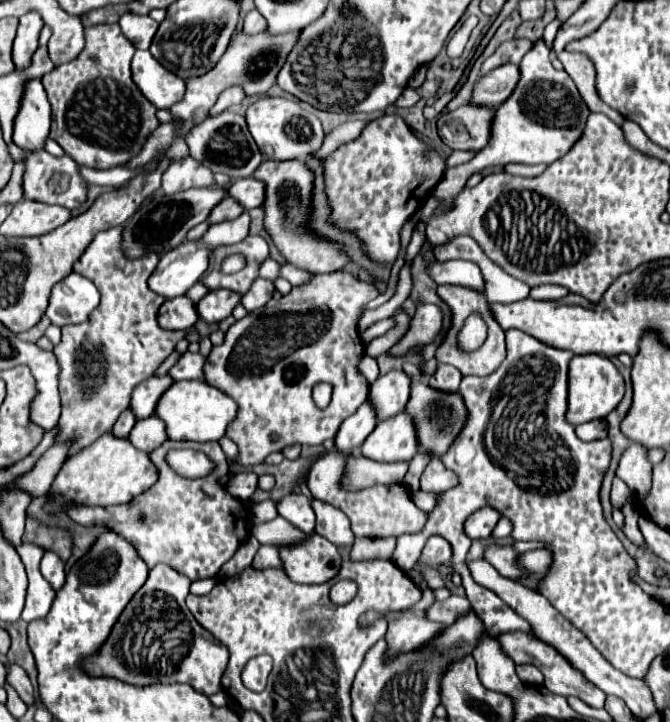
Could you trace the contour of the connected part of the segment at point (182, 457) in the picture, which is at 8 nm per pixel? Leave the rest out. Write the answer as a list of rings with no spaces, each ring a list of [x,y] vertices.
[[[172,449],[167,462],[177,474],[185,478],[203,478],[213,470],[213,462],[203,452],[192,449]]]

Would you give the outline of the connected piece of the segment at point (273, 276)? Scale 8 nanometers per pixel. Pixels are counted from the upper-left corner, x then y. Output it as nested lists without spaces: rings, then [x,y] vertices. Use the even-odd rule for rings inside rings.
[[[267,258],[263,264],[261,264],[261,270],[259,270],[259,276],[265,278],[265,280],[271,280],[275,282],[279,278],[279,264],[273,260],[273,258]]]

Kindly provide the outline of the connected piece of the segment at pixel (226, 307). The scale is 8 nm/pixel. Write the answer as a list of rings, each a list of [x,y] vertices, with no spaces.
[[[211,290],[201,302],[197,302],[197,310],[205,322],[221,322],[231,312],[235,306],[241,302],[241,294],[231,294],[231,290]]]

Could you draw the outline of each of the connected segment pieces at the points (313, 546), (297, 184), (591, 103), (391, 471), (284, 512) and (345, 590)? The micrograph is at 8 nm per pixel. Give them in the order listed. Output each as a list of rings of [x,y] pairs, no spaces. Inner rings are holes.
[[[315,532],[303,542],[281,546],[279,554],[285,574],[297,584],[323,584],[331,580],[341,566],[337,546]]]
[[[293,159],[285,161],[264,160],[261,166],[255,170],[253,178],[267,184],[265,194],[265,228],[271,234],[275,246],[281,250],[281,254],[295,266],[309,270],[309,272],[335,272],[341,266],[349,264],[347,256],[339,254],[339,246],[319,240],[313,234],[307,234],[303,228],[305,216],[309,212],[309,194],[313,186],[313,174],[307,170],[305,163]]]
[[[565,52],[565,54],[559,54],[559,62],[565,66],[565,72],[575,82],[577,90],[581,92],[581,98],[585,100],[585,104],[589,106],[591,112],[601,112],[601,114],[609,116],[611,120],[623,124],[625,118],[619,112],[615,112],[613,108],[605,106],[605,102],[601,102],[597,88],[595,88],[593,62],[589,62],[589,56],[577,54],[577,52]]]
[[[357,456],[349,462],[349,470],[345,474],[345,486],[351,490],[361,490],[367,488],[371,484],[379,484],[379,482],[403,482],[405,474],[407,474],[409,464],[407,462],[393,462],[393,464],[383,464],[383,462],[375,462],[369,460],[365,456]]]
[[[287,494],[277,502],[277,512],[295,528],[305,534],[311,534],[315,528],[315,514],[311,508],[311,500],[303,494]]]
[[[339,580],[333,588],[331,588],[331,600],[335,604],[345,604],[351,602],[357,594],[357,584],[353,580]]]

